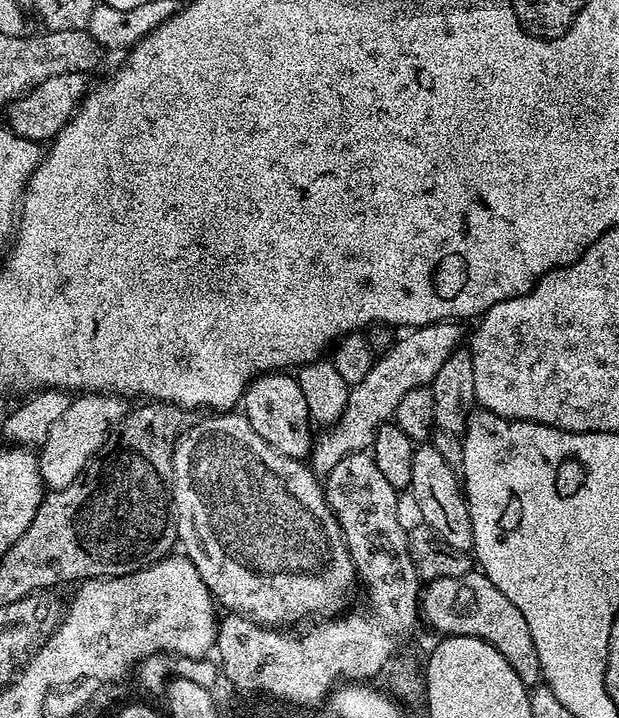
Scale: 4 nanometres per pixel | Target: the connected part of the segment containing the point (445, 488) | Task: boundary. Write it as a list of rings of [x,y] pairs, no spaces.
[[[424,442],[417,447],[414,454],[414,474],[412,475],[412,487],[410,495],[416,503],[416,508],[420,511],[423,523],[446,546],[454,546],[454,550],[462,550],[466,553],[473,551],[474,530],[470,522],[470,510],[468,501],[464,499],[464,489],[461,477],[452,469],[452,464],[436,448],[431,448],[431,443]]]

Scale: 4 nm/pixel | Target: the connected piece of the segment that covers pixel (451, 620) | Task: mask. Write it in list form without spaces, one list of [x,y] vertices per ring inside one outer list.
[[[473,570],[460,578],[438,578],[427,581],[422,588],[422,616],[434,631],[444,636],[469,636],[484,640],[498,650],[525,687],[535,687],[541,681],[541,664],[538,662],[530,626],[522,618],[522,610],[490,582],[484,573]]]

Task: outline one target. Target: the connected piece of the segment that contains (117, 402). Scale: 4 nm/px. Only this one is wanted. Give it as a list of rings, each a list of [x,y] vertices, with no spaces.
[[[80,394],[68,403],[58,422],[54,422],[50,434],[46,434],[46,442],[38,448],[45,489],[62,490],[84,473],[84,468],[97,459],[98,453],[108,443],[108,437],[124,417],[124,404],[125,401],[115,394]]]

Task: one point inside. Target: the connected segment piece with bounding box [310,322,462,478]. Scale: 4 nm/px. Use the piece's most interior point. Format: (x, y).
(418, 354)

